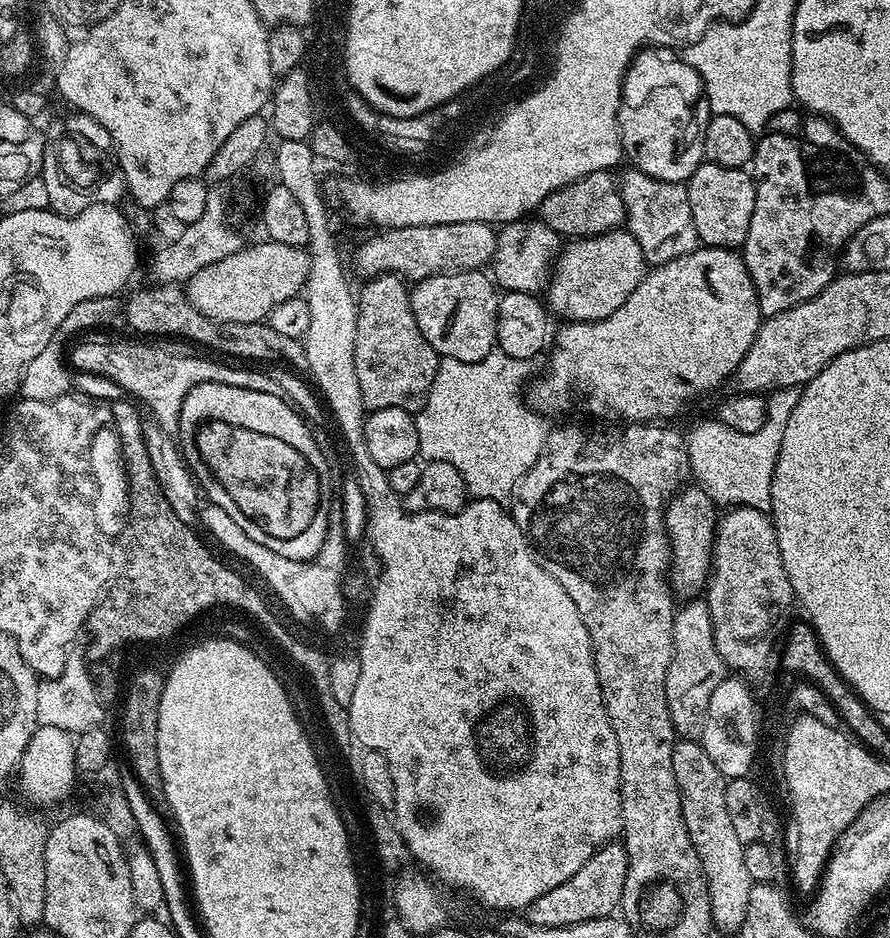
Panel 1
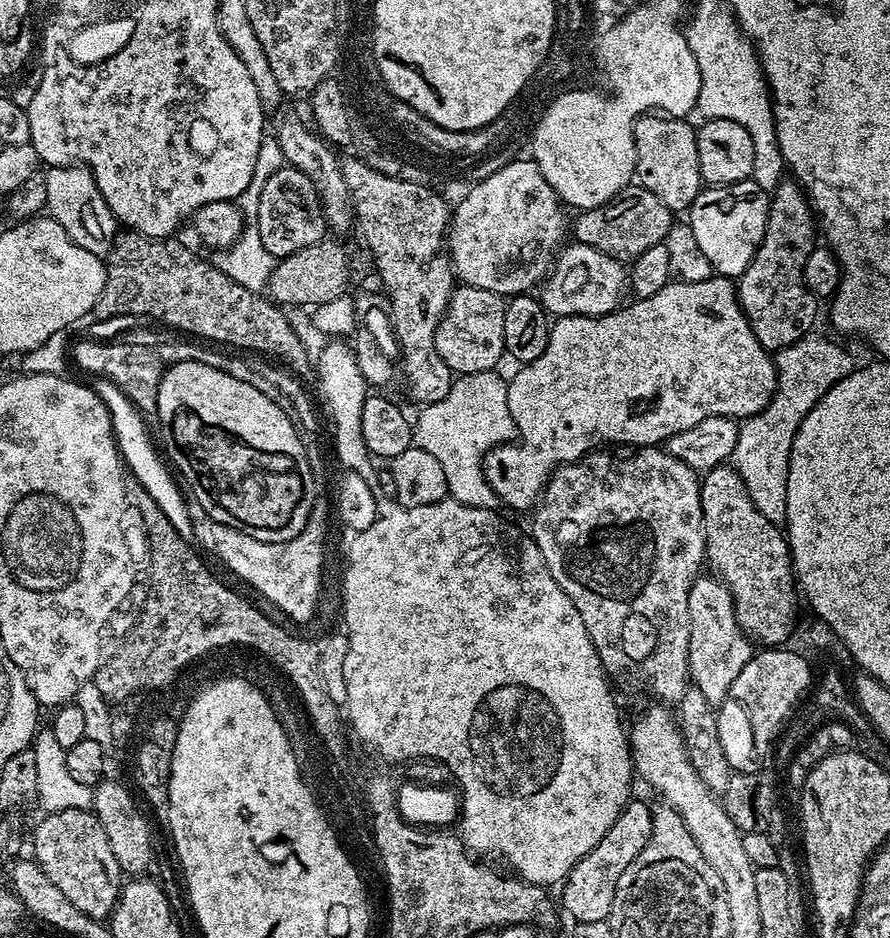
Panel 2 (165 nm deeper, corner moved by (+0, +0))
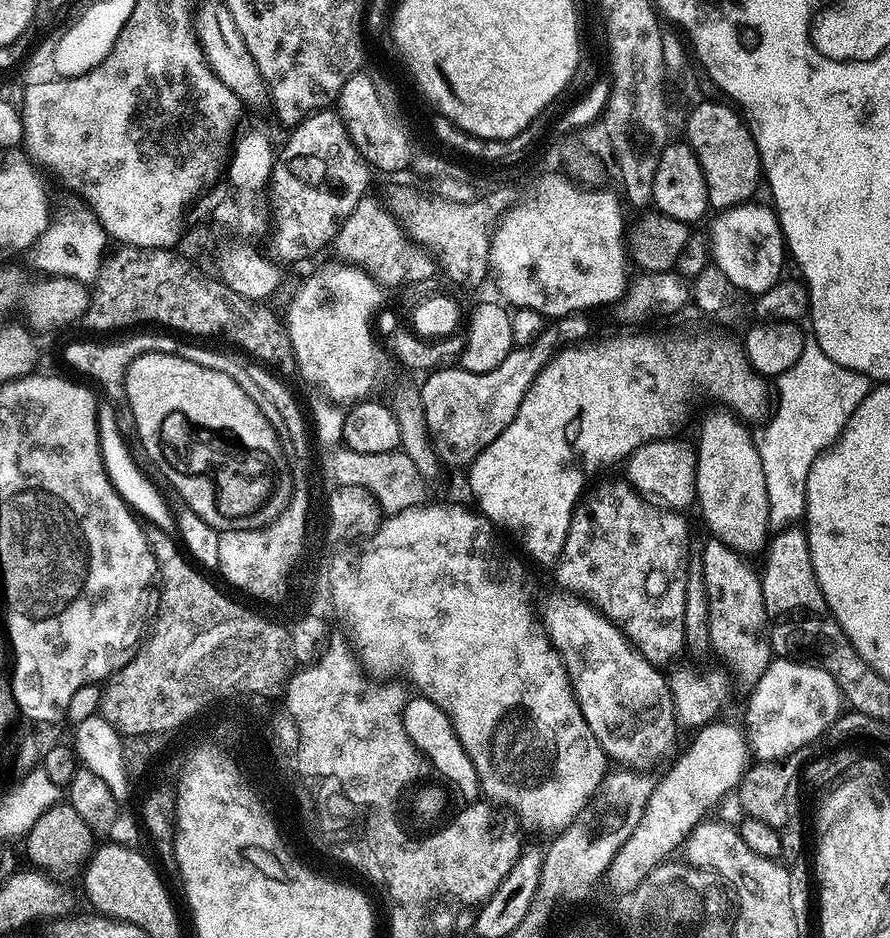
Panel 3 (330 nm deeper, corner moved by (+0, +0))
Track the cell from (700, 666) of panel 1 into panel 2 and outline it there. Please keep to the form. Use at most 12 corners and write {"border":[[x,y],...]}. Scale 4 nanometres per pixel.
{"border":[[690,586],[688,674],[719,706],[750,662],[730,590]]}

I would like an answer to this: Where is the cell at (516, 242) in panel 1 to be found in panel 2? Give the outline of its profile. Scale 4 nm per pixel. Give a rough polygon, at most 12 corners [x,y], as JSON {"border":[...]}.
{"border":[[568,242],[538,299],[552,318],[625,303],[621,261]]}

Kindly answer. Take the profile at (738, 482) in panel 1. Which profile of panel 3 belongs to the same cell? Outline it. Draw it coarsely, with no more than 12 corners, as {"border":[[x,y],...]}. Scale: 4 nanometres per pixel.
{"border":[[805,343],[754,432],[768,522],[803,521],[810,466],[868,377]]}

